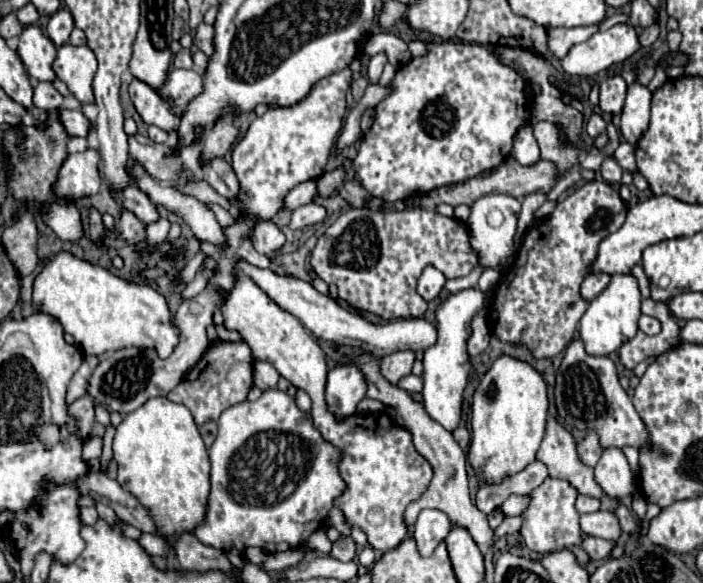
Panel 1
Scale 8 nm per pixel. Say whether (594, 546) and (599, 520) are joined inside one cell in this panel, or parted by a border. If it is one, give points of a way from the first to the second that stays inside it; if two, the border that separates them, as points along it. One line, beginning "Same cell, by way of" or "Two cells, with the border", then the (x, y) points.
Two cells, with the border (581, 534), (590, 537), (601, 537), (602, 539), (615, 541), (616, 543)

